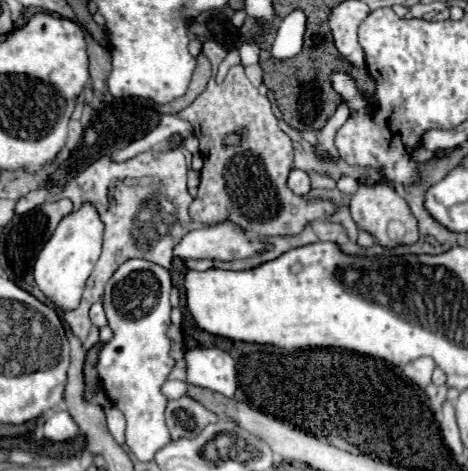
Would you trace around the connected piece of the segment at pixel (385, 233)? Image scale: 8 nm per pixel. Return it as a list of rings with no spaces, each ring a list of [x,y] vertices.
[[[360,183],[356,195],[350,201],[352,219],[358,223],[360,229],[372,233],[376,241],[384,247],[396,247],[406,243],[416,243],[416,219],[408,211],[408,205],[398,195],[398,191],[388,183]]]

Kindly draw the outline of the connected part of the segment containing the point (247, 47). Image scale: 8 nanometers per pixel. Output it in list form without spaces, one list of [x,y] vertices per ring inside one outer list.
[[[244,41],[244,45],[240,47],[240,57],[242,57],[242,65],[256,65],[258,63],[258,45],[254,45],[252,41]]]

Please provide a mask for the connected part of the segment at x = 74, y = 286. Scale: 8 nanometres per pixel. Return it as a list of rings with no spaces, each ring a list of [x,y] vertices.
[[[86,203],[78,211],[64,217],[50,237],[50,241],[40,251],[36,265],[34,265],[34,279],[40,291],[62,311],[76,309],[82,299],[82,291],[86,285],[86,279],[90,277],[102,247],[102,233],[104,225],[100,223],[100,217],[96,215],[96,209]]]

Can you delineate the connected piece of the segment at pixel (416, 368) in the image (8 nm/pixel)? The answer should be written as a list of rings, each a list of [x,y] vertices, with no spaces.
[[[420,357],[420,359],[404,365],[402,373],[404,373],[404,377],[406,377],[408,381],[412,381],[414,385],[418,385],[418,387],[424,389],[426,385],[430,385],[430,377],[432,377],[434,367],[436,367],[436,365],[432,363],[432,359]]]

